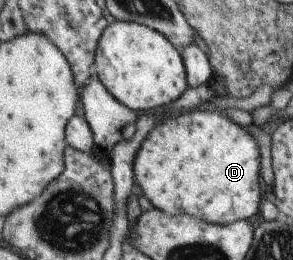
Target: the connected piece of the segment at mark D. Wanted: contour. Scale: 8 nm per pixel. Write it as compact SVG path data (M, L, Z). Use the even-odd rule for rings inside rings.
M194 110L178 118L166 118L164 124L158 124L139 149L134 168L135 183L142 188L153 207L168 215L180 214L182 208L182 212L190 214L192 210L194 216L212 223L228 224L242 218L248 220L258 214L262 204L262 150L256 139L244 126L232 122L219 111Z

